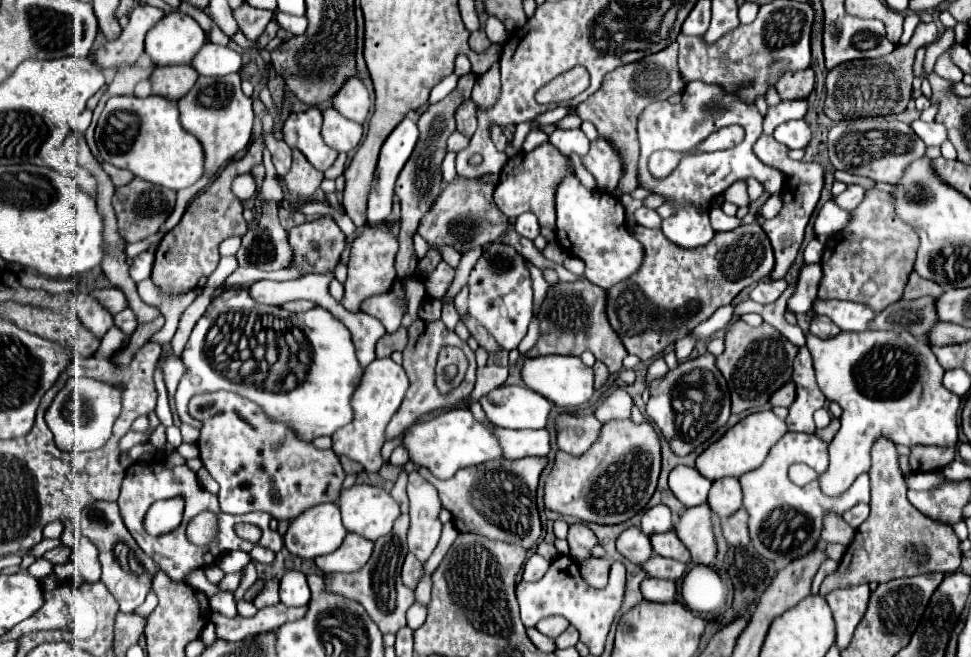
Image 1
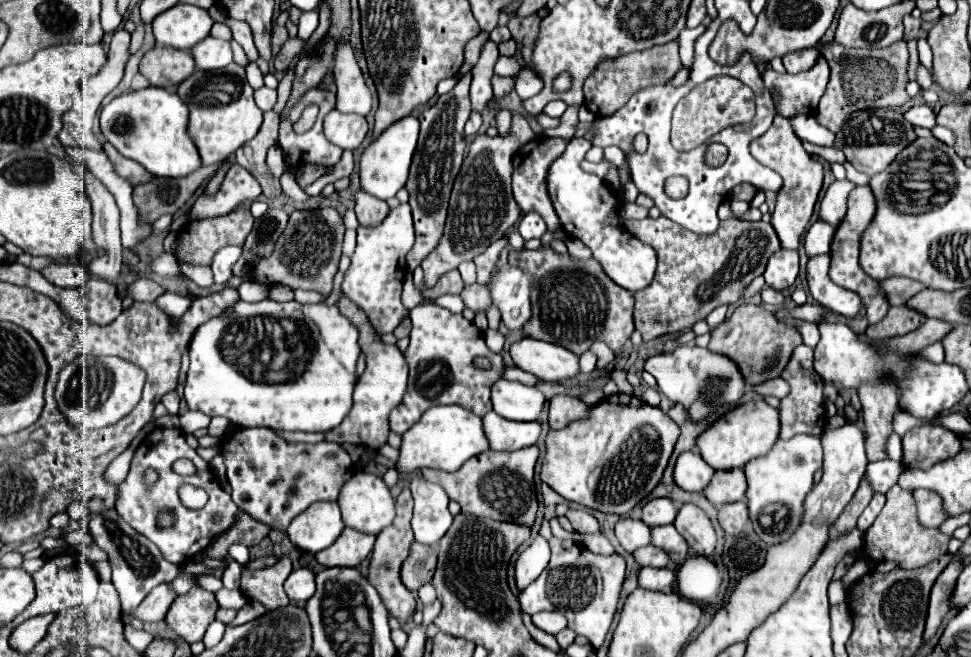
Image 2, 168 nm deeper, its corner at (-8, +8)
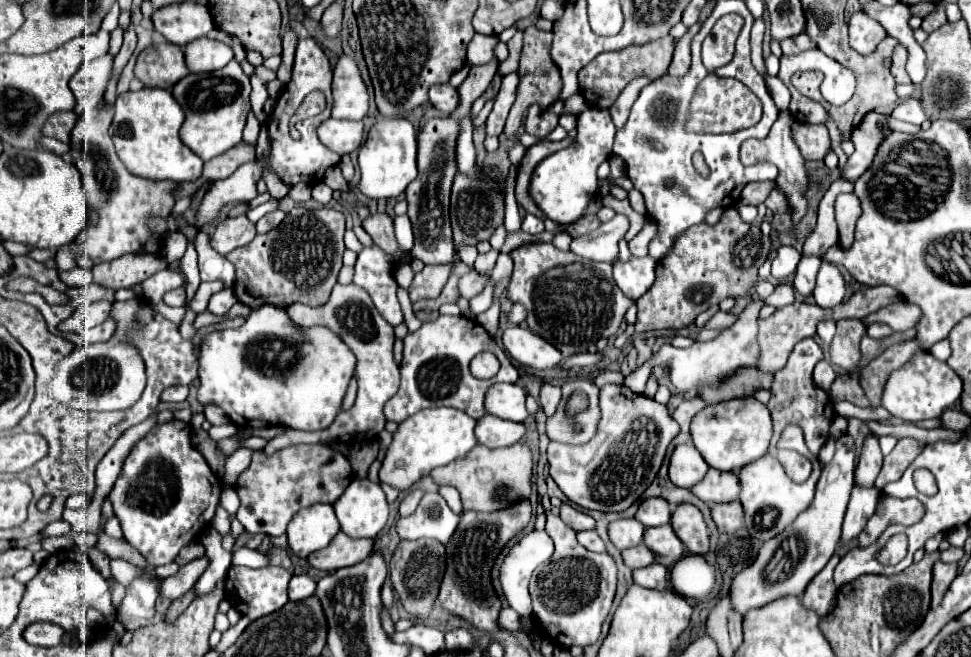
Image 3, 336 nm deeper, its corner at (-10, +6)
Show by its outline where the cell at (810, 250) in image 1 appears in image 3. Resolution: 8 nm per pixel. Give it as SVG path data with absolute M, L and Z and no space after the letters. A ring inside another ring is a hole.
M824 260L818 270L816 288L812 292L814 302L822 308L832 308L844 302L844 294L846 294L846 286L844 286L844 278L840 270L834 264Z

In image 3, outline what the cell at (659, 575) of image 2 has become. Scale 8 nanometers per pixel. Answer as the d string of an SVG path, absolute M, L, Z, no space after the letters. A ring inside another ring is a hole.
M658 562L646 566L646 568L638 568L632 572L634 582L638 586L644 588L664 588L666 586L666 576L668 576L668 568L660 566Z

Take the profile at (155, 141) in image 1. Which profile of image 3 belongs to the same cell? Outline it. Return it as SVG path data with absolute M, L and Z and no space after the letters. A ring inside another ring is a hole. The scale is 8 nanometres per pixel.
M142 88L138 92L124 92L116 98L110 136L120 160L132 174L150 180L196 182L202 176L204 162L182 144L178 136L182 122L184 112L168 90Z

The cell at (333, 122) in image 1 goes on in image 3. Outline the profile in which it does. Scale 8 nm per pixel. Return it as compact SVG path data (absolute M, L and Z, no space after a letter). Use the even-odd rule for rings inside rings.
M328 118L318 126L318 138L324 146L328 146L332 152L344 156L352 154L360 148L364 136L364 124L352 122L352 120L336 120Z

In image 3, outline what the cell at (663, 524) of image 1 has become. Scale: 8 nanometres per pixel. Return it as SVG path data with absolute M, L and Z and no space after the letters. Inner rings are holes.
M646 498L640 502L638 512L634 516L638 522L642 522L646 528L648 526L662 526L670 522L670 508L668 502L662 498Z

